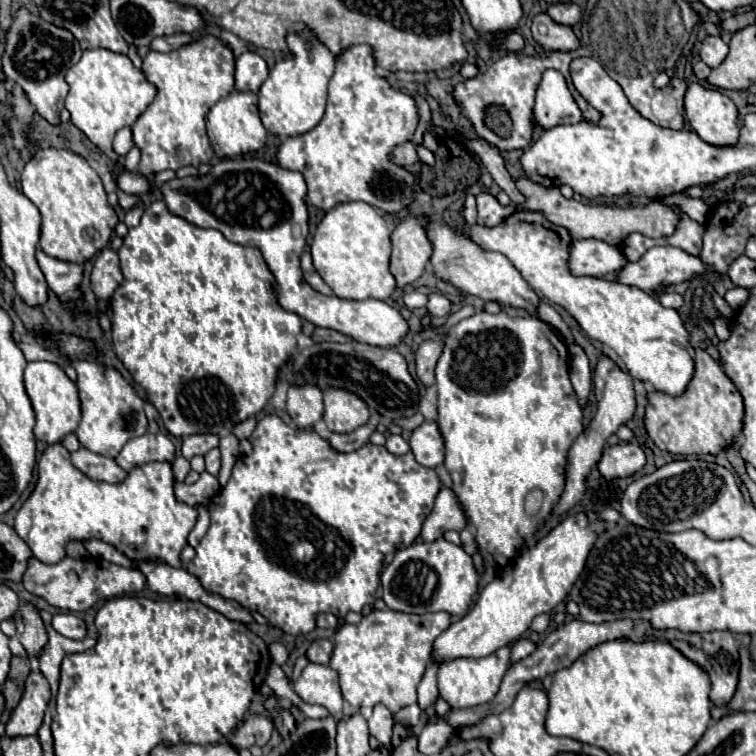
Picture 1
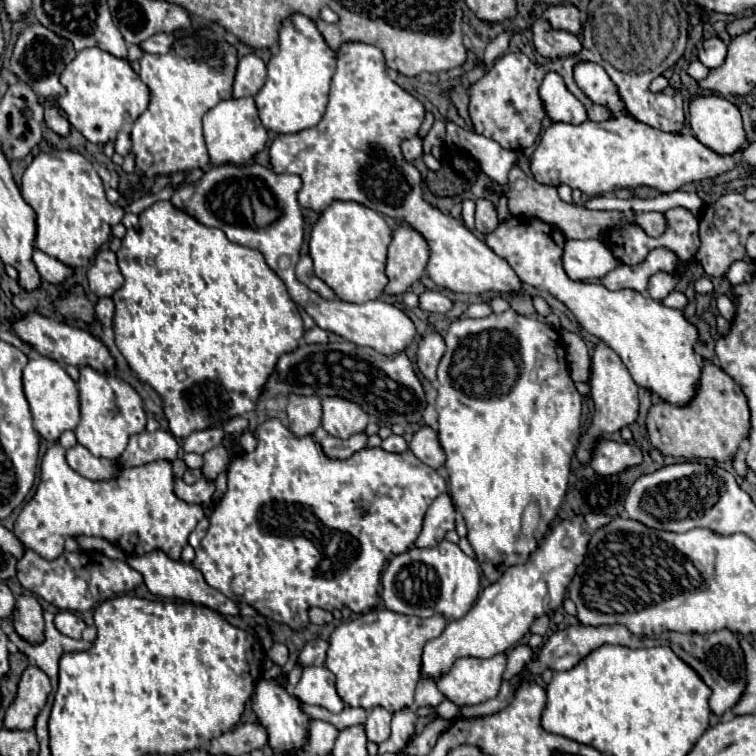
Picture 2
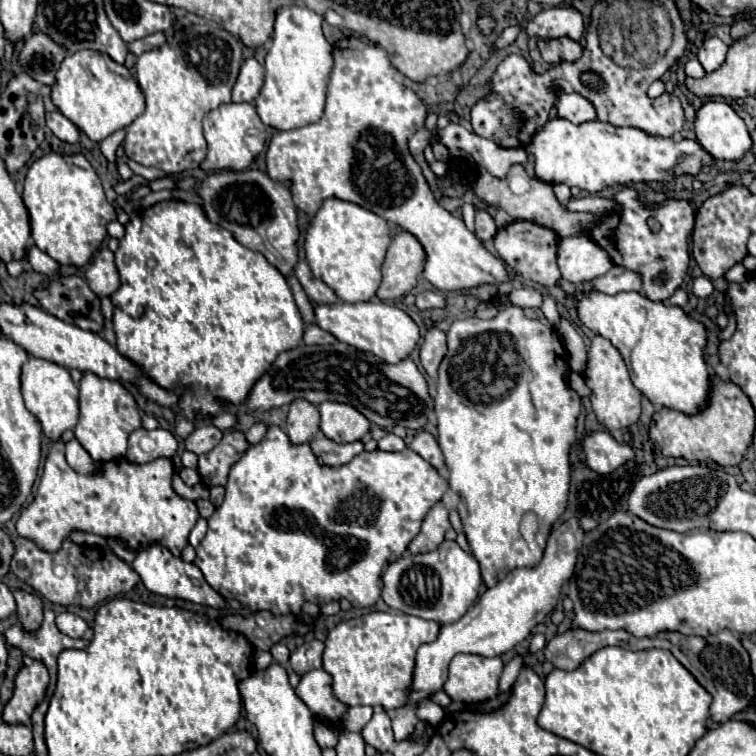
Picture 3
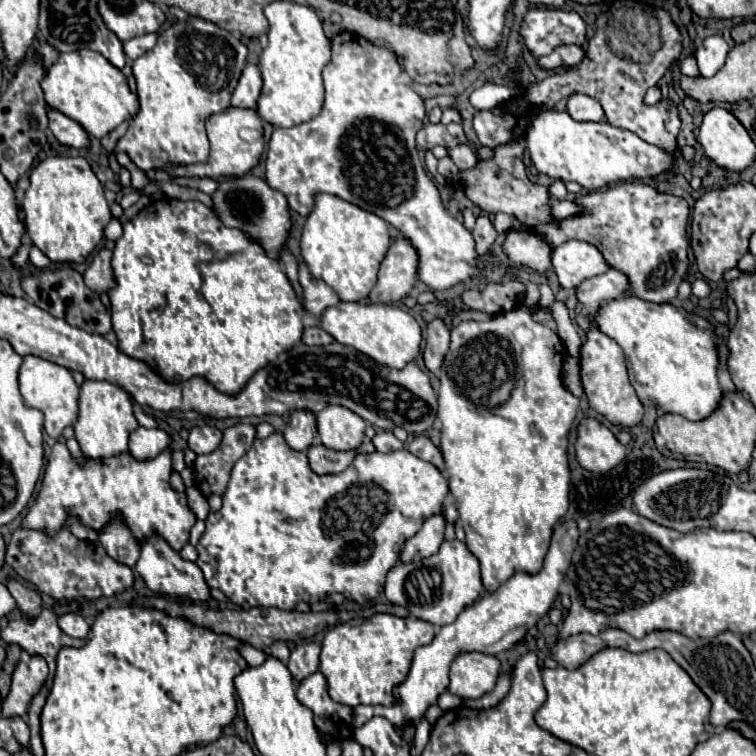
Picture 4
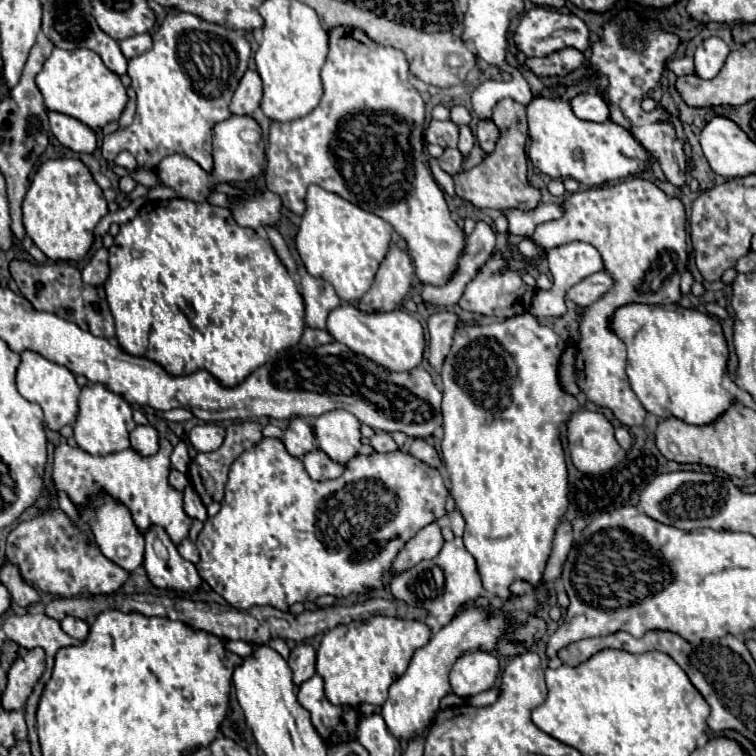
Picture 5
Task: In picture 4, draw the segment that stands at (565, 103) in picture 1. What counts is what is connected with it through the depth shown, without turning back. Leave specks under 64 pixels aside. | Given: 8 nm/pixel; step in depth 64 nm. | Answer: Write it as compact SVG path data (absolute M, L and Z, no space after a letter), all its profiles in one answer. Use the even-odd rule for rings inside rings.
M572 94L568 98L566 110L578 122L586 122L586 120L604 122L606 120L600 102L596 98L592 98L592 96L586 96L586 94Z

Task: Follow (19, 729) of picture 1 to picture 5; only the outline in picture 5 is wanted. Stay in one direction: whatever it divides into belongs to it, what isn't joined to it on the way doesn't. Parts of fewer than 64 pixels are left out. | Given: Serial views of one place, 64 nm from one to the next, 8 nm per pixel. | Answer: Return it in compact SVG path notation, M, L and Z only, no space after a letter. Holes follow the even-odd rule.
M42 648L26 650L24 656L16 658L8 672L8 684L2 694L2 708L22 710L26 698L30 696L42 672L44 672L44 650Z

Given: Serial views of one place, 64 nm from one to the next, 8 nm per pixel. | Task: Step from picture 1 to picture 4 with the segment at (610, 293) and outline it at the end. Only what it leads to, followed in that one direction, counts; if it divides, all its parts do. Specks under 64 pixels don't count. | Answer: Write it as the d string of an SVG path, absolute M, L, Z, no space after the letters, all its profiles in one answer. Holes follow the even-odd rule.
M528 228L510 230L504 242L504 252L518 266L532 268L538 274L550 268L550 246ZM622 296L602 304L594 314L594 322L598 328L614 338L628 360L628 376L630 384L634 386L640 402L644 406L660 406L656 410L680 414L686 420L704 420L708 418L722 402L724 390L718 382L718 344L714 326L702 316L690 316L680 306L674 304L652 304L644 302L636 296Z

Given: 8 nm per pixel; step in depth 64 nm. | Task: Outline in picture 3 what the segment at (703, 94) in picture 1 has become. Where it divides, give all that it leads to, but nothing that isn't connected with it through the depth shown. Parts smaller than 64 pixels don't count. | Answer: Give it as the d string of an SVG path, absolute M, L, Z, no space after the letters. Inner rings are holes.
M706 102L696 112L696 136L716 160L740 162L752 148L746 124L726 102Z

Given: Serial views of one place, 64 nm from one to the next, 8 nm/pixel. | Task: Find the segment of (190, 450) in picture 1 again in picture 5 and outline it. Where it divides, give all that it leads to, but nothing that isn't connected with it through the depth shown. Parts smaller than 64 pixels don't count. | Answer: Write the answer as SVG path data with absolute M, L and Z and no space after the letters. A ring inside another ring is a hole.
M202 424L190 430L190 442L198 452L214 452L222 446L226 430L218 424Z

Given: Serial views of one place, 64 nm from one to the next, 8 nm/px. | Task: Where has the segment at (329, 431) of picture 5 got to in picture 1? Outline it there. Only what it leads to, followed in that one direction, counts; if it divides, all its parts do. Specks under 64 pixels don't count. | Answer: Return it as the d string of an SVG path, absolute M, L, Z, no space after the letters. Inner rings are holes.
M324 392L324 422L328 430L348 434L368 424L368 406L350 392Z

